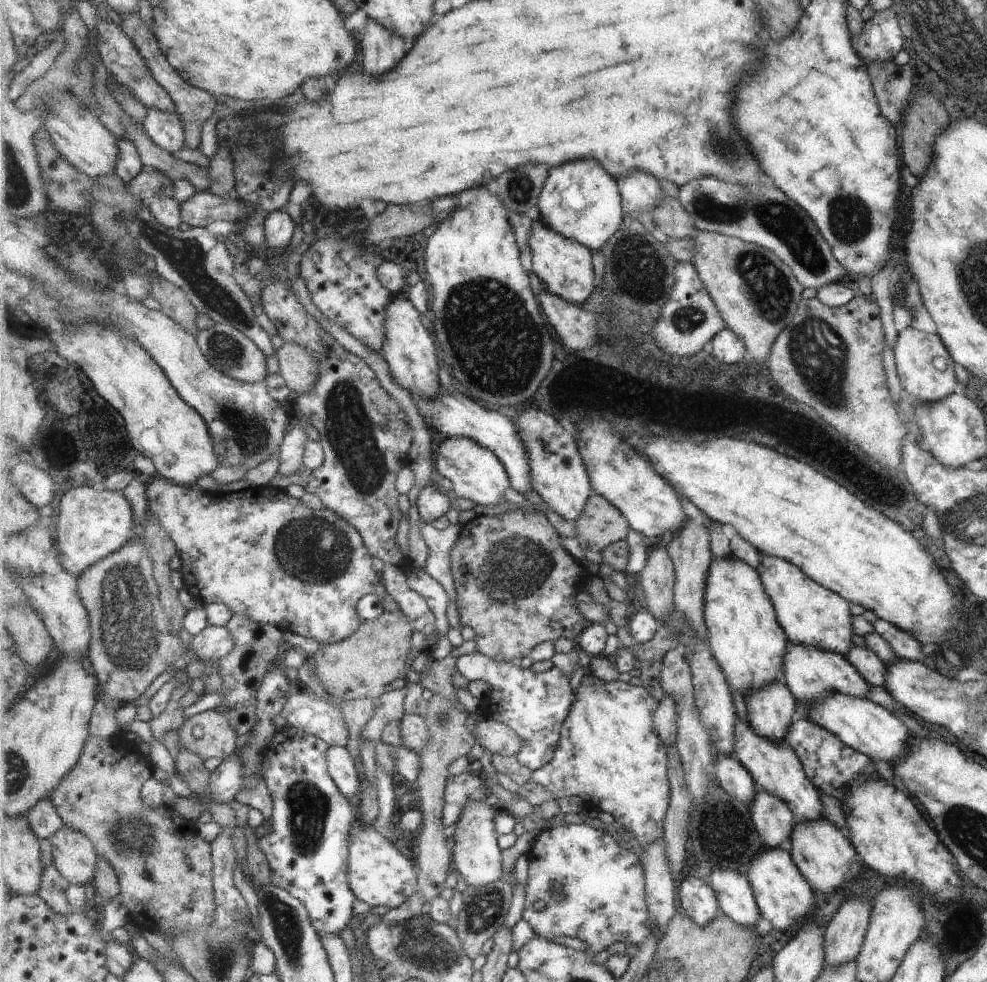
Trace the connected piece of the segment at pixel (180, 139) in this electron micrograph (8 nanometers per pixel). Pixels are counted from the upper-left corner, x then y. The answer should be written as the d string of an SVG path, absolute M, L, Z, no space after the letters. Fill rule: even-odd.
M149 109L142 126L150 139L164 151L173 154L186 148L184 124L177 114Z

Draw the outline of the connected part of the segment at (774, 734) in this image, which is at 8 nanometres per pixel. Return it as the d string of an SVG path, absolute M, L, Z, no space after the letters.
M785 682L755 689L745 698L747 720L762 737L785 743L790 724L799 716L794 695Z

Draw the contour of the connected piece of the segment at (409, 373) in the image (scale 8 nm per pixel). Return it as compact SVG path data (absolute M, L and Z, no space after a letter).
M399 294L386 304L386 338L381 353L390 366L390 371L399 386L407 389L413 395L421 395L434 399L440 392L439 367L435 340L421 324L421 313L411 302L411 299Z

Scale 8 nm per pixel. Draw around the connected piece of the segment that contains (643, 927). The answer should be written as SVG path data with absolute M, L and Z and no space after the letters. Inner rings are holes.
M561 825L552 829L537 832L535 841L531 845L527 856L525 857L525 868L528 871L526 886L525 886L525 907L523 910L523 919L531 926L531 929L535 933L535 936L547 940L553 940L557 936L569 936L569 938L578 938L579 940L586 942L587 951L597 953L607 950L609 946L613 946L615 942L623 942L624 944L635 944L637 948L641 947L645 940L652 934L652 924L650 922L649 908L646 901L646 878L640 858L631 849L624 848L617 841L615 834L607 834L601 829L592 828L591 826L582 825ZM542 900L545 904L544 909L541 912L533 910L533 902Z

